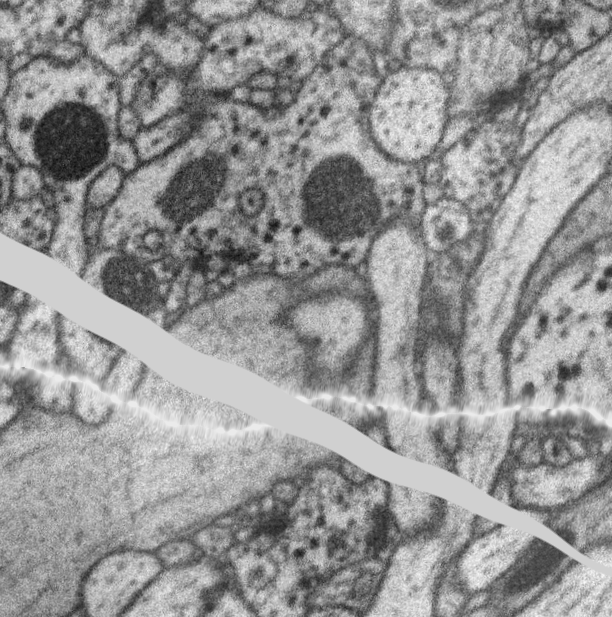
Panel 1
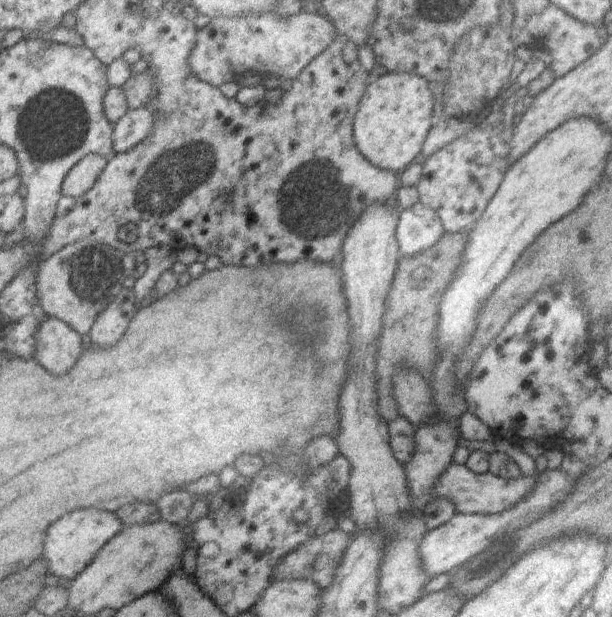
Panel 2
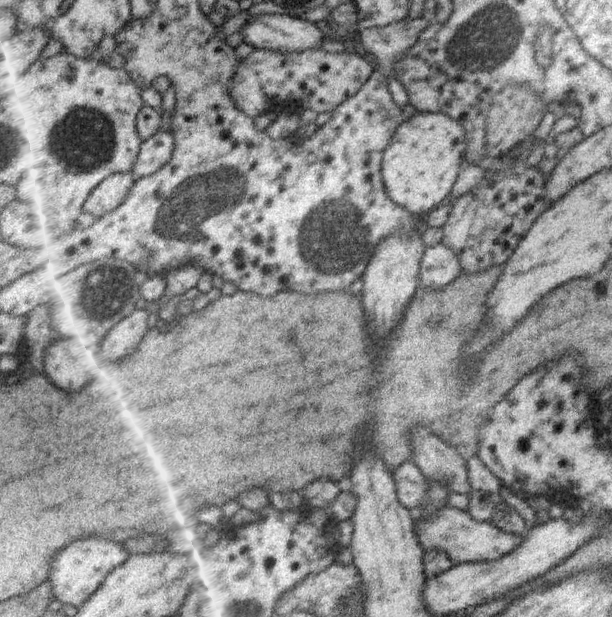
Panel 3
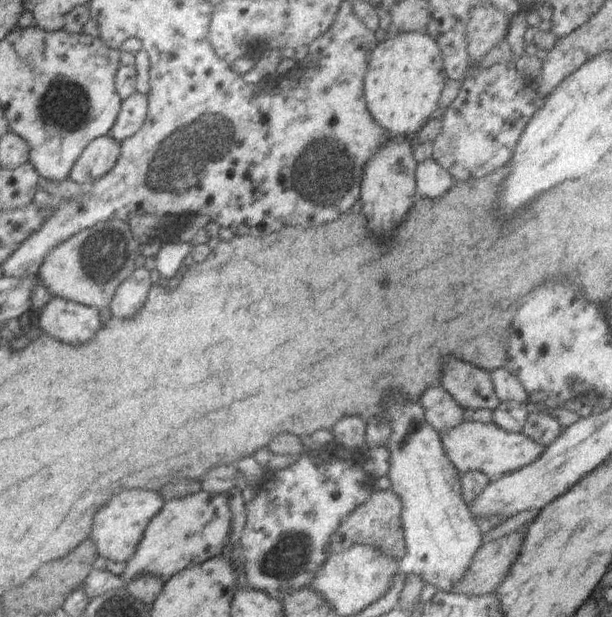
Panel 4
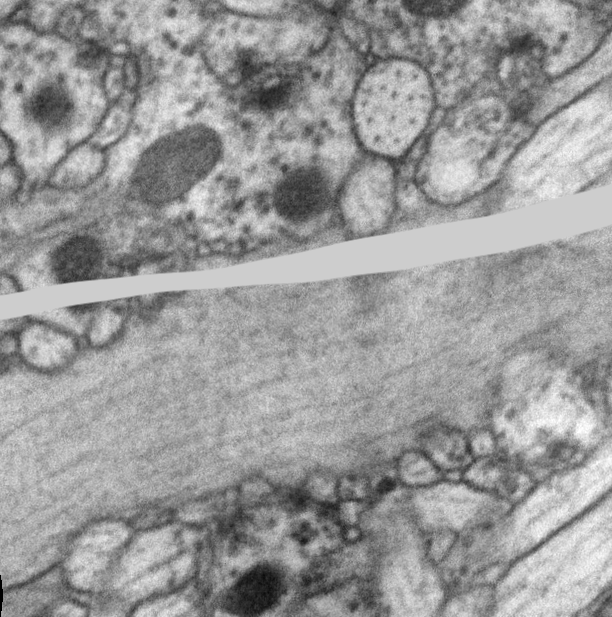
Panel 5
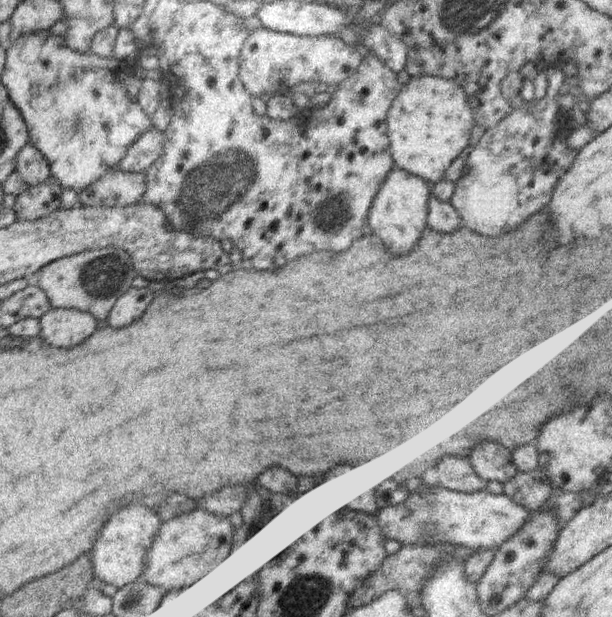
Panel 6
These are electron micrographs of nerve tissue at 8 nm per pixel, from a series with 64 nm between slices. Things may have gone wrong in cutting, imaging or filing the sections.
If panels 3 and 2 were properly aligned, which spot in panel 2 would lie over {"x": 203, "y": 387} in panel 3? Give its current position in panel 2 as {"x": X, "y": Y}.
{"x": 192, "y": 361}

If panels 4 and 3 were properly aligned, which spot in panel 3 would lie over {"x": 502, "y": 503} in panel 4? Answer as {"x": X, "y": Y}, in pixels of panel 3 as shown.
{"x": 462, "y": 592}

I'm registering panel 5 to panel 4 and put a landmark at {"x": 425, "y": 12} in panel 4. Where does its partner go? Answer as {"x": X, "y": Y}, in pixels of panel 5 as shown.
{"x": 417, "y": 40}

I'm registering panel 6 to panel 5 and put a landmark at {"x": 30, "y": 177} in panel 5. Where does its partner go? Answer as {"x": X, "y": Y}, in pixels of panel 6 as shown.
{"x": 68, "y": 196}

